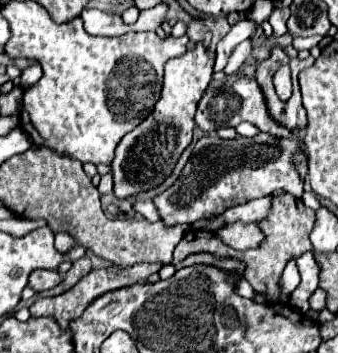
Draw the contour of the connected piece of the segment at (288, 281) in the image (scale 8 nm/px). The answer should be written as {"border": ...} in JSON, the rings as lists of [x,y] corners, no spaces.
{"border":[[[289,260],[289,264],[285,266],[285,270],[281,274],[281,284],[283,284],[283,288],[281,288],[281,300],[279,302],[287,304],[285,302],[287,296],[299,286],[299,274],[297,274],[297,262],[295,260]]]}

